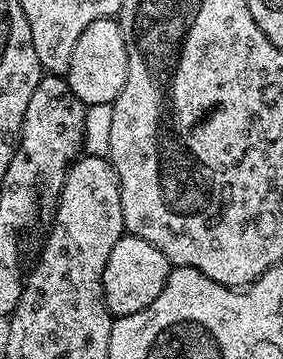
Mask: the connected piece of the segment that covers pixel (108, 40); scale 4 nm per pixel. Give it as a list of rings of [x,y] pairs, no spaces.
[[[113,17],[96,19],[76,39],[76,47],[70,56],[70,69],[64,74],[68,87],[80,99],[82,104],[113,105],[124,87],[128,75],[128,51],[124,47],[124,35]]]

